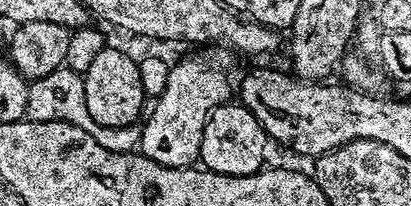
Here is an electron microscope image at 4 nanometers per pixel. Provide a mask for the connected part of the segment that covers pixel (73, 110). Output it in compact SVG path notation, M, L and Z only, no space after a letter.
M68 68L51 72L42 78L34 78L29 82L27 92L27 112L25 118L30 122L70 122L72 126L83 128L103 148L116 154L128 154L138 149L141 141L141 126L104 126L87 112L87 96L85 95L85 79L82 75Z

